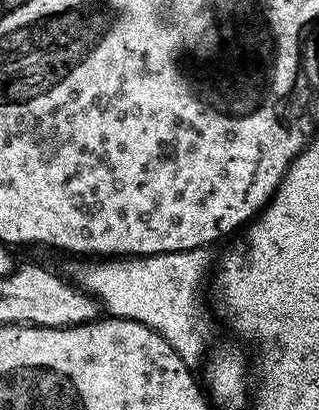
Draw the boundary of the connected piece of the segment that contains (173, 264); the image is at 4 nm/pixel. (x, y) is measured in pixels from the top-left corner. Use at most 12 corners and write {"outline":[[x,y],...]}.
{"outline":[[207,249],[84,260],[71,281],[196,368]]}

